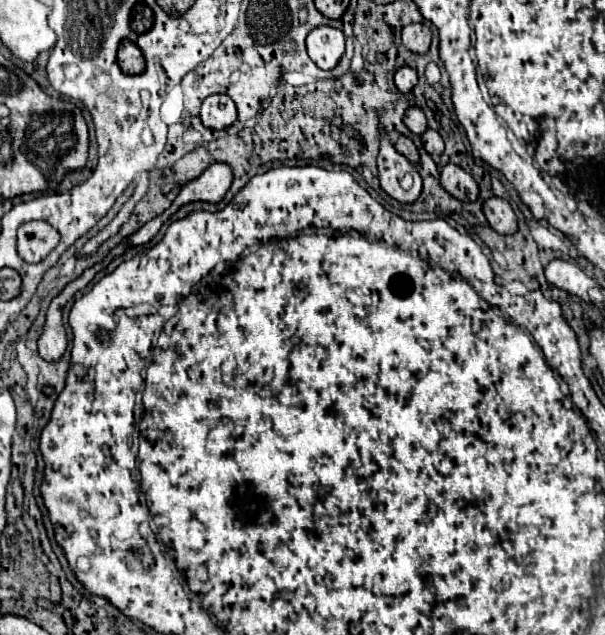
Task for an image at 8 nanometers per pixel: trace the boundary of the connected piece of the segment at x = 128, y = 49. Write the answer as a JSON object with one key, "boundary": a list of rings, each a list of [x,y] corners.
{"boundary":[[[132,40],[120,42],[118,64],[120,64],[122,72],[126,72],[126,74],[140,74],[146,68],[142,50],[136,46],[136,42],[132,42]]]}

